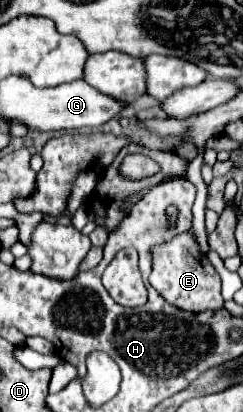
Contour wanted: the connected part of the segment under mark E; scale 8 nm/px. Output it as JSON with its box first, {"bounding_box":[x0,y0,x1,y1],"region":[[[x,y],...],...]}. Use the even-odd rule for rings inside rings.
{"bounding_box":[149,233,223,311],"region":[[[181,233],[173,237],[169,243],[157,245],[151,249],[153,257],[153,271],[149,277],[149,283],[175,307],[181,307],[183,311],[207,311],[207,309],[221,309],[223,297],[221,297],[221,277],[211,265],[205,251],[201,251],[195,235]]]}

